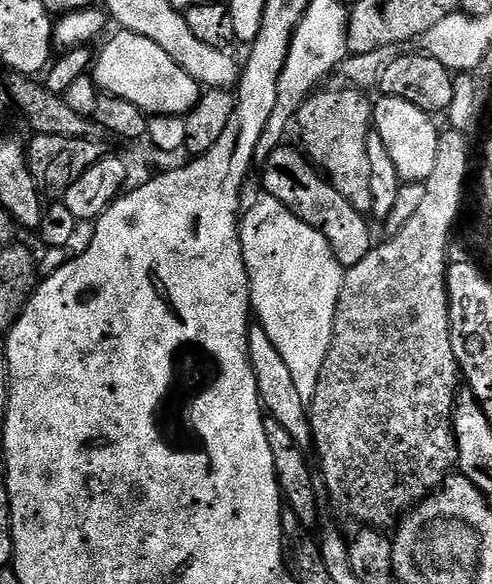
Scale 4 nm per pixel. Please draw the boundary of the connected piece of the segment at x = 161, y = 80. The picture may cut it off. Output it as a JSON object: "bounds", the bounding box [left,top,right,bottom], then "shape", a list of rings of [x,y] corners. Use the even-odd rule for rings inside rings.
{"bounds":[93,31,201,117],"shape":[[[126,31],[116,34],[93,61],[93,76],[100,90],[113,97],[129,99],[129,103],[148,115],[177,117],[190,113],[201,96],[200,85],[185,75],[185,71],[181,71],[181,67],[153,43],[153,39]]]}

